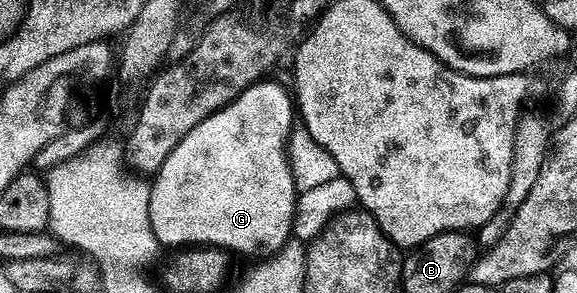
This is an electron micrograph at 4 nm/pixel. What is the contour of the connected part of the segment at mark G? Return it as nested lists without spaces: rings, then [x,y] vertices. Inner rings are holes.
[[[268,78],[263,82],[251,84],[246,91],[236,95],[236,99],[230,101],[225,108],[220,108],[202,122],[198,122],[198,126],[194,126],[194,130],[190,130],[190,134],[186,134],[186,138],[182,138],[182,142],[178,142],[178,146],[174,146],[174,150],[166,158],[166,162],[162,162],[159,172],[155,173],[154,179],[151,181],[148,194],[148,217],[157,241],[161,245],[172,244],[171,246],[215,246],[231,250],[233,253],[264,252],[260,254],[271,254],[281,251],[287,245],[284,243],[292,236],[292,215],[296,209],[298,195],[286,153],[289,133],[294,126],[292,116],[294,120],[294,100],[289,89],[287,92],[282,85],[275,84],[272,78]]]

